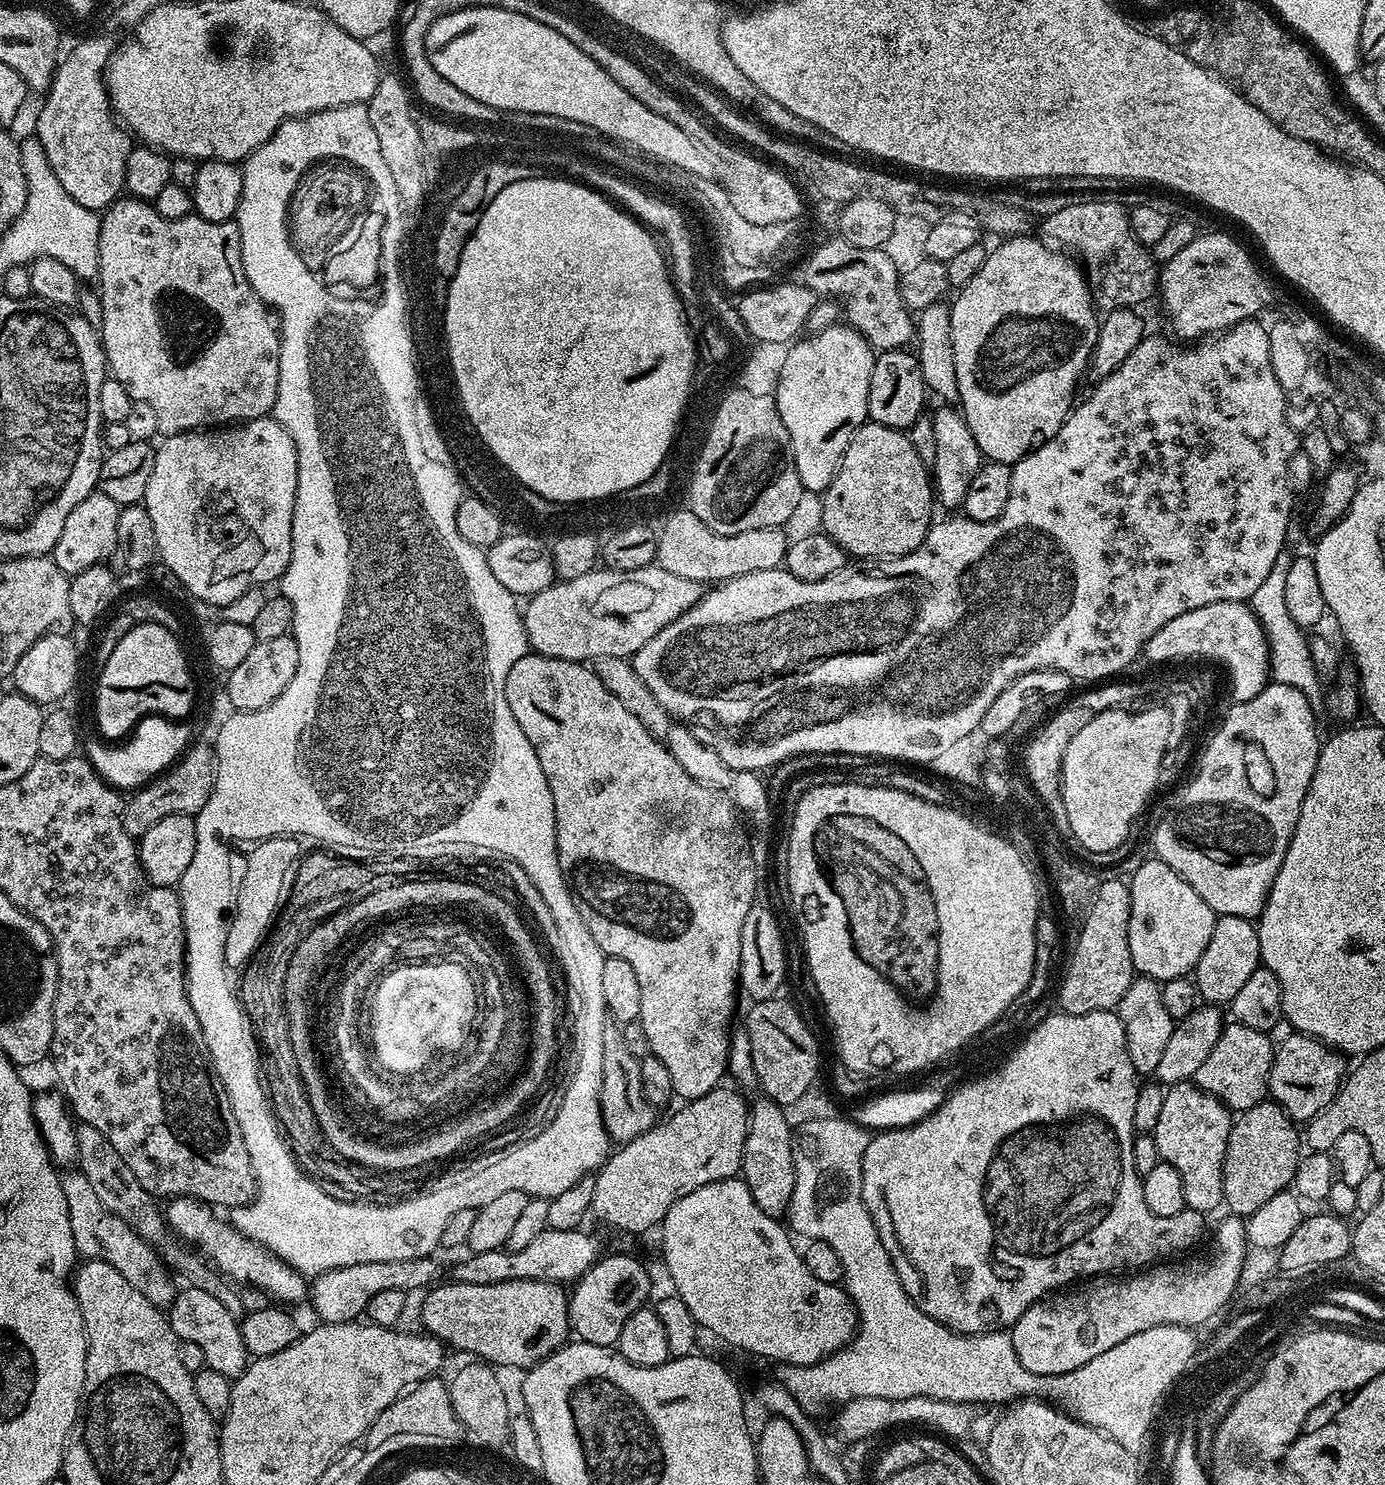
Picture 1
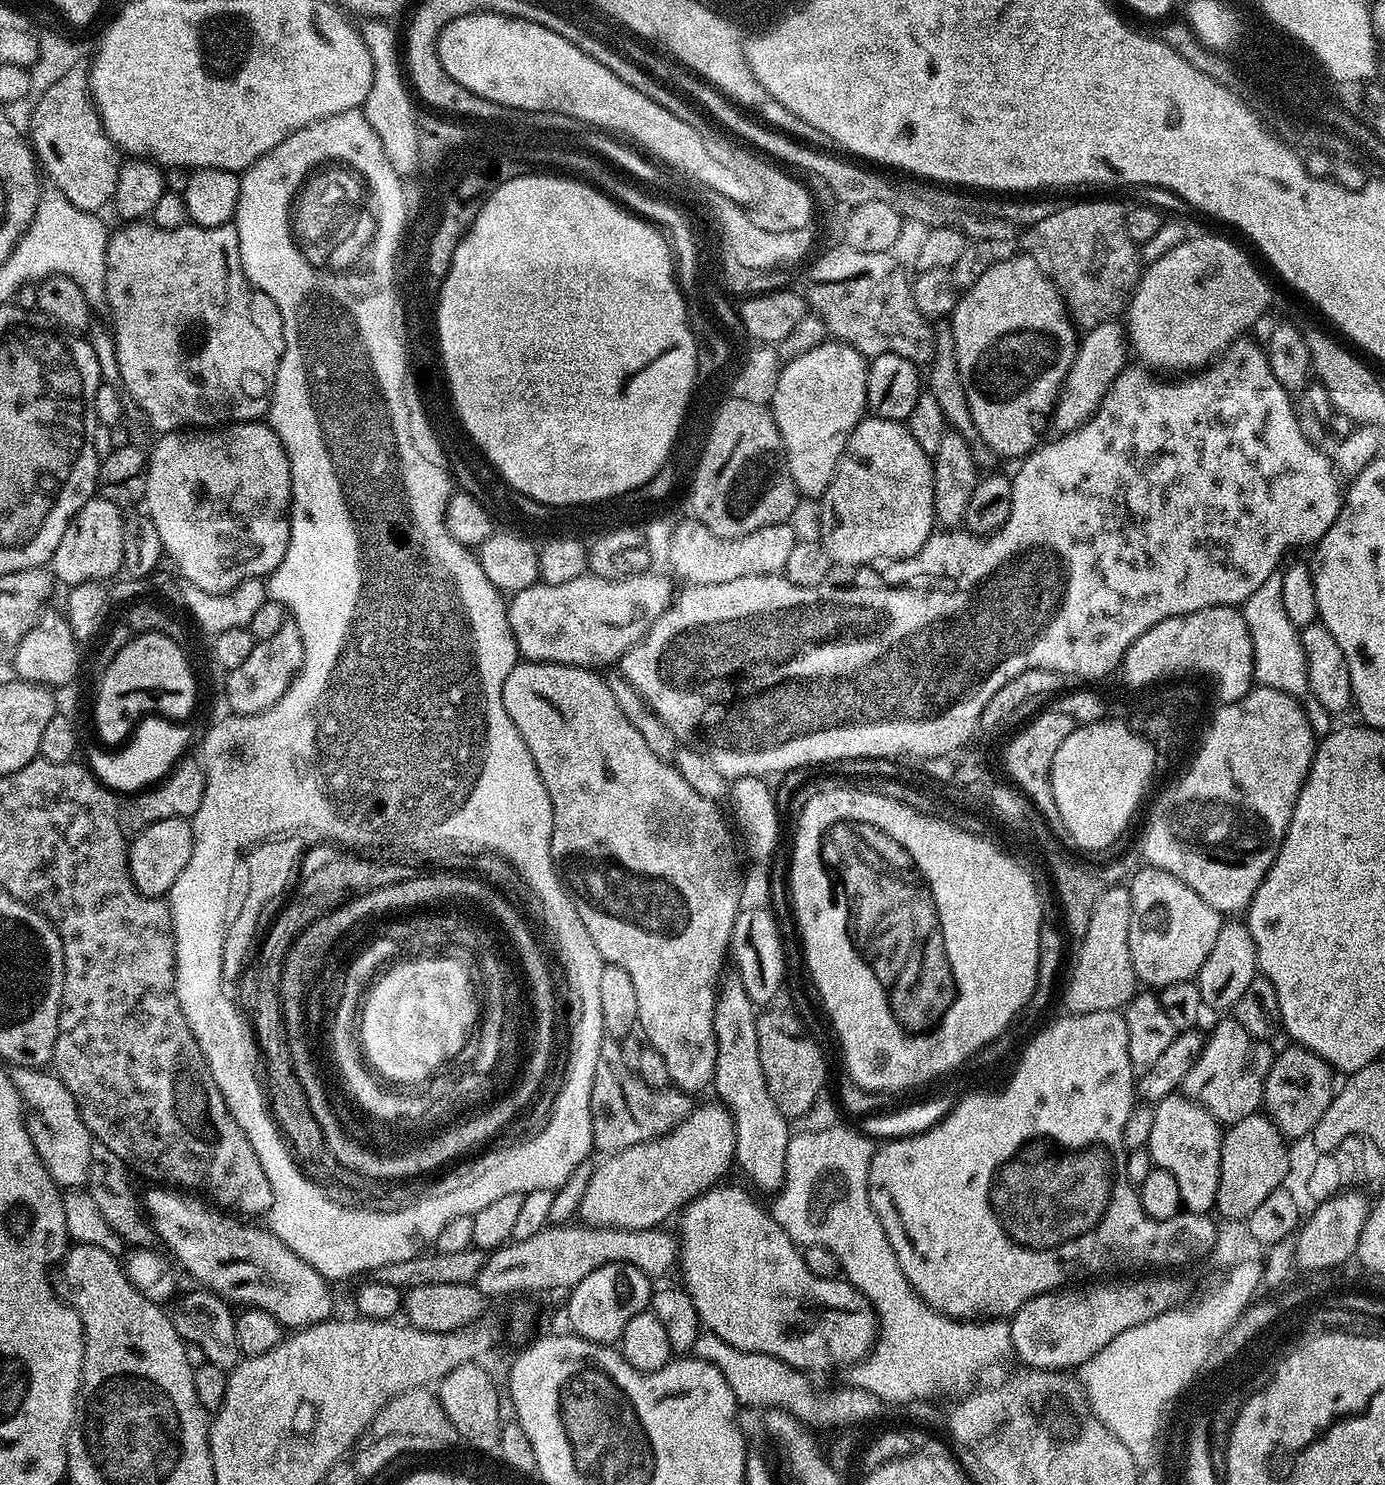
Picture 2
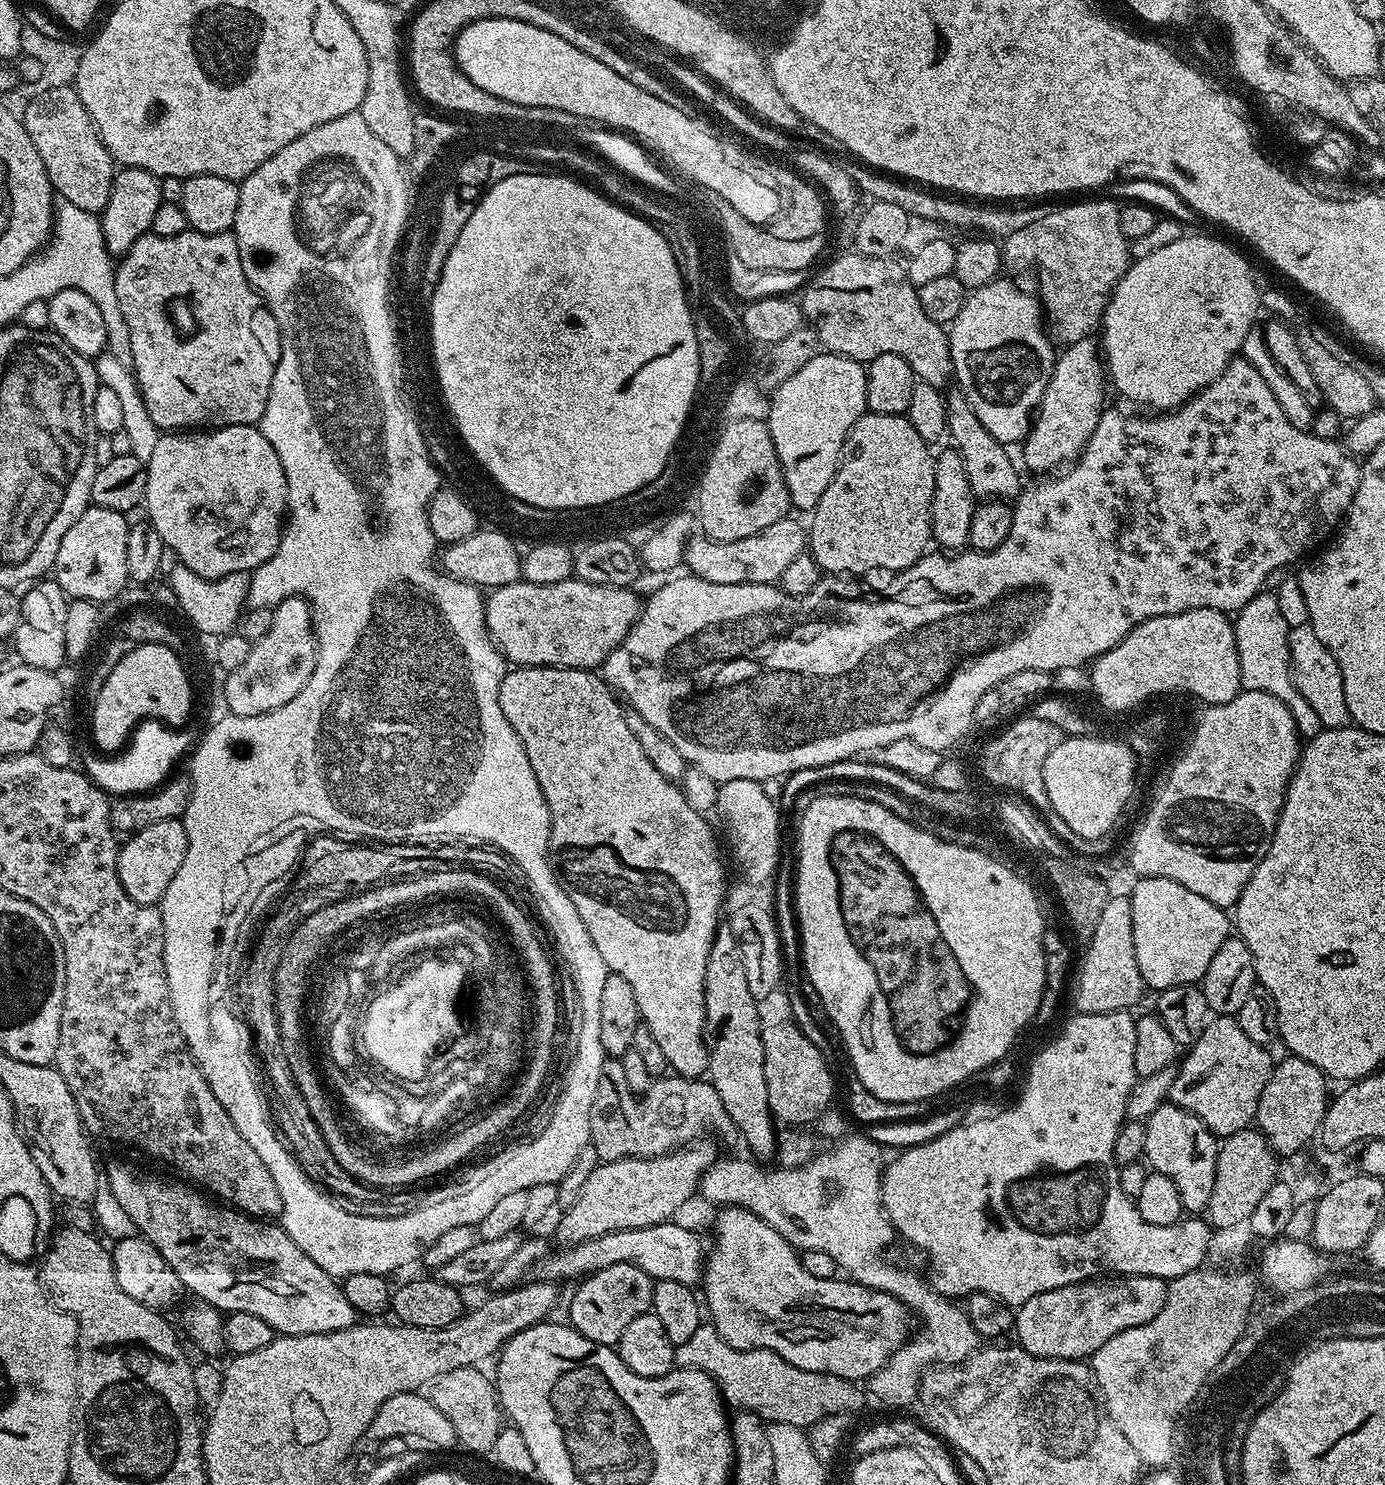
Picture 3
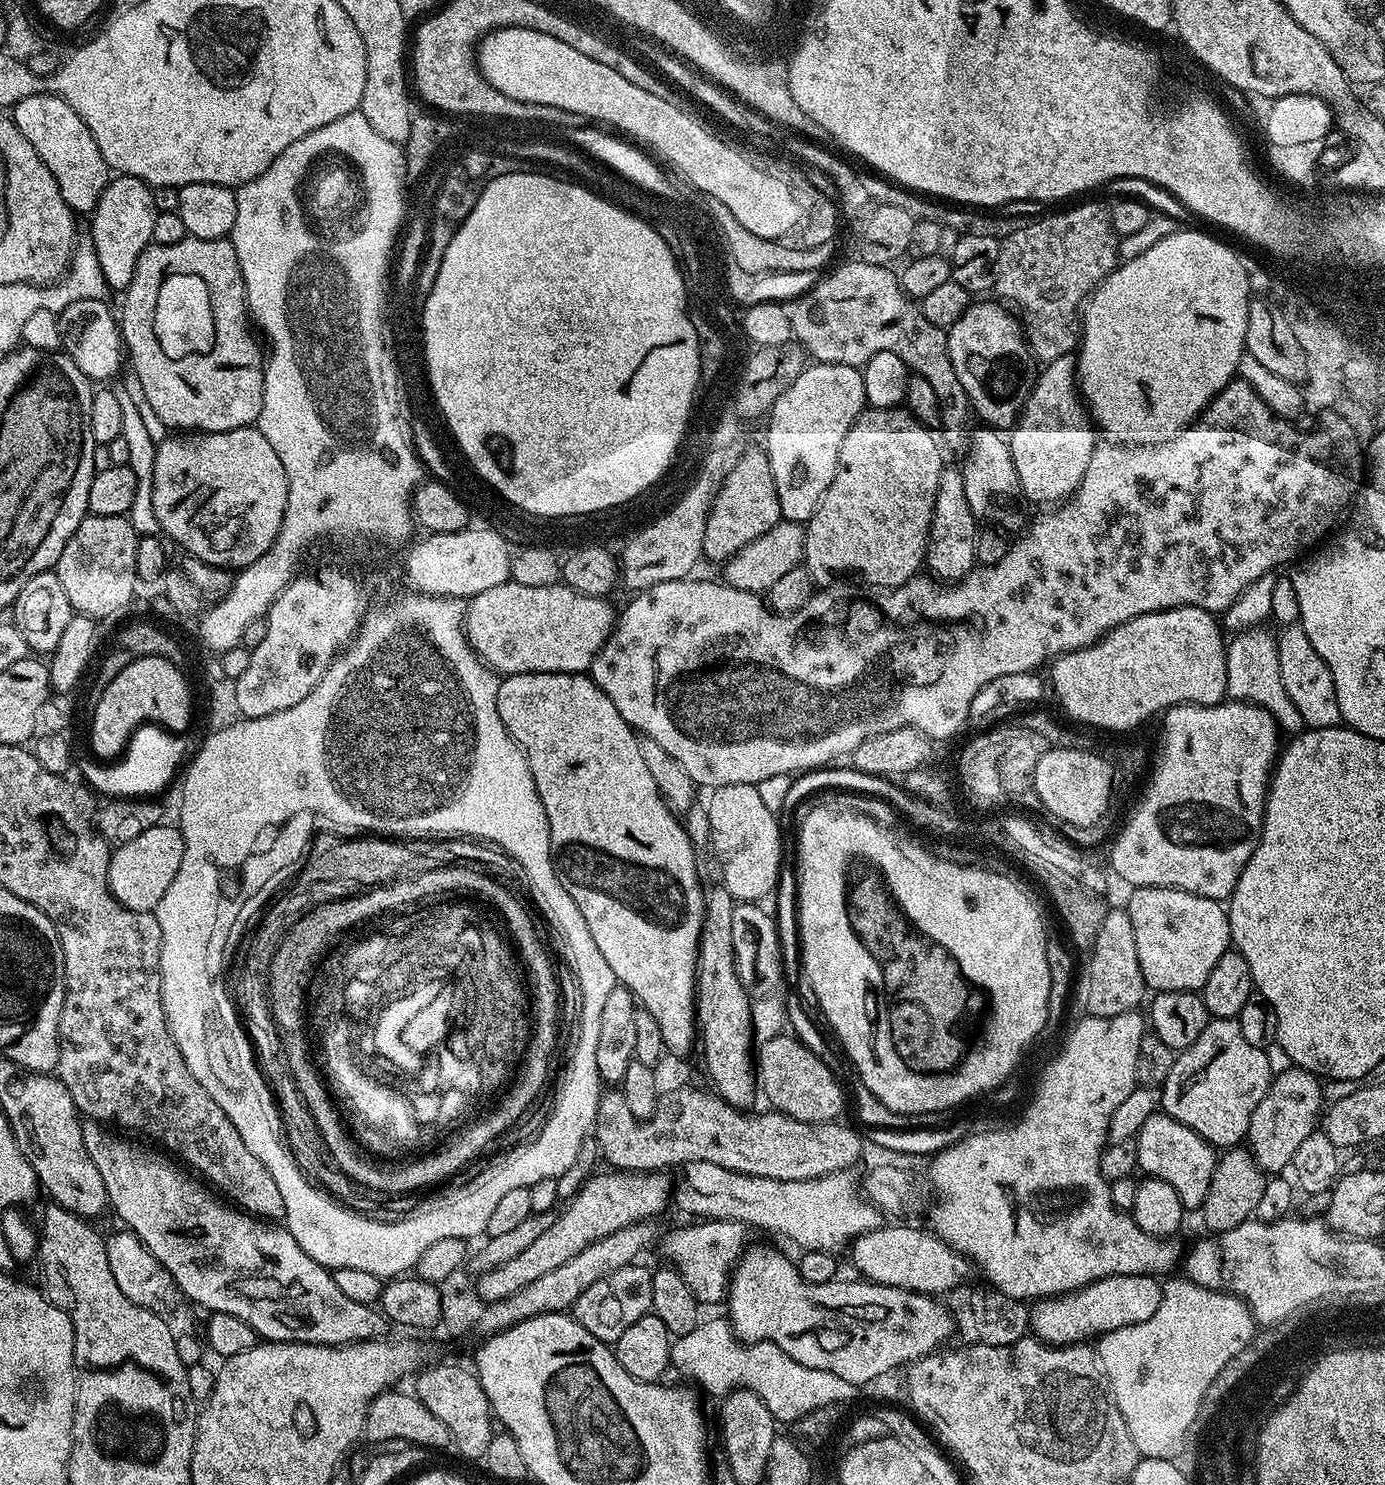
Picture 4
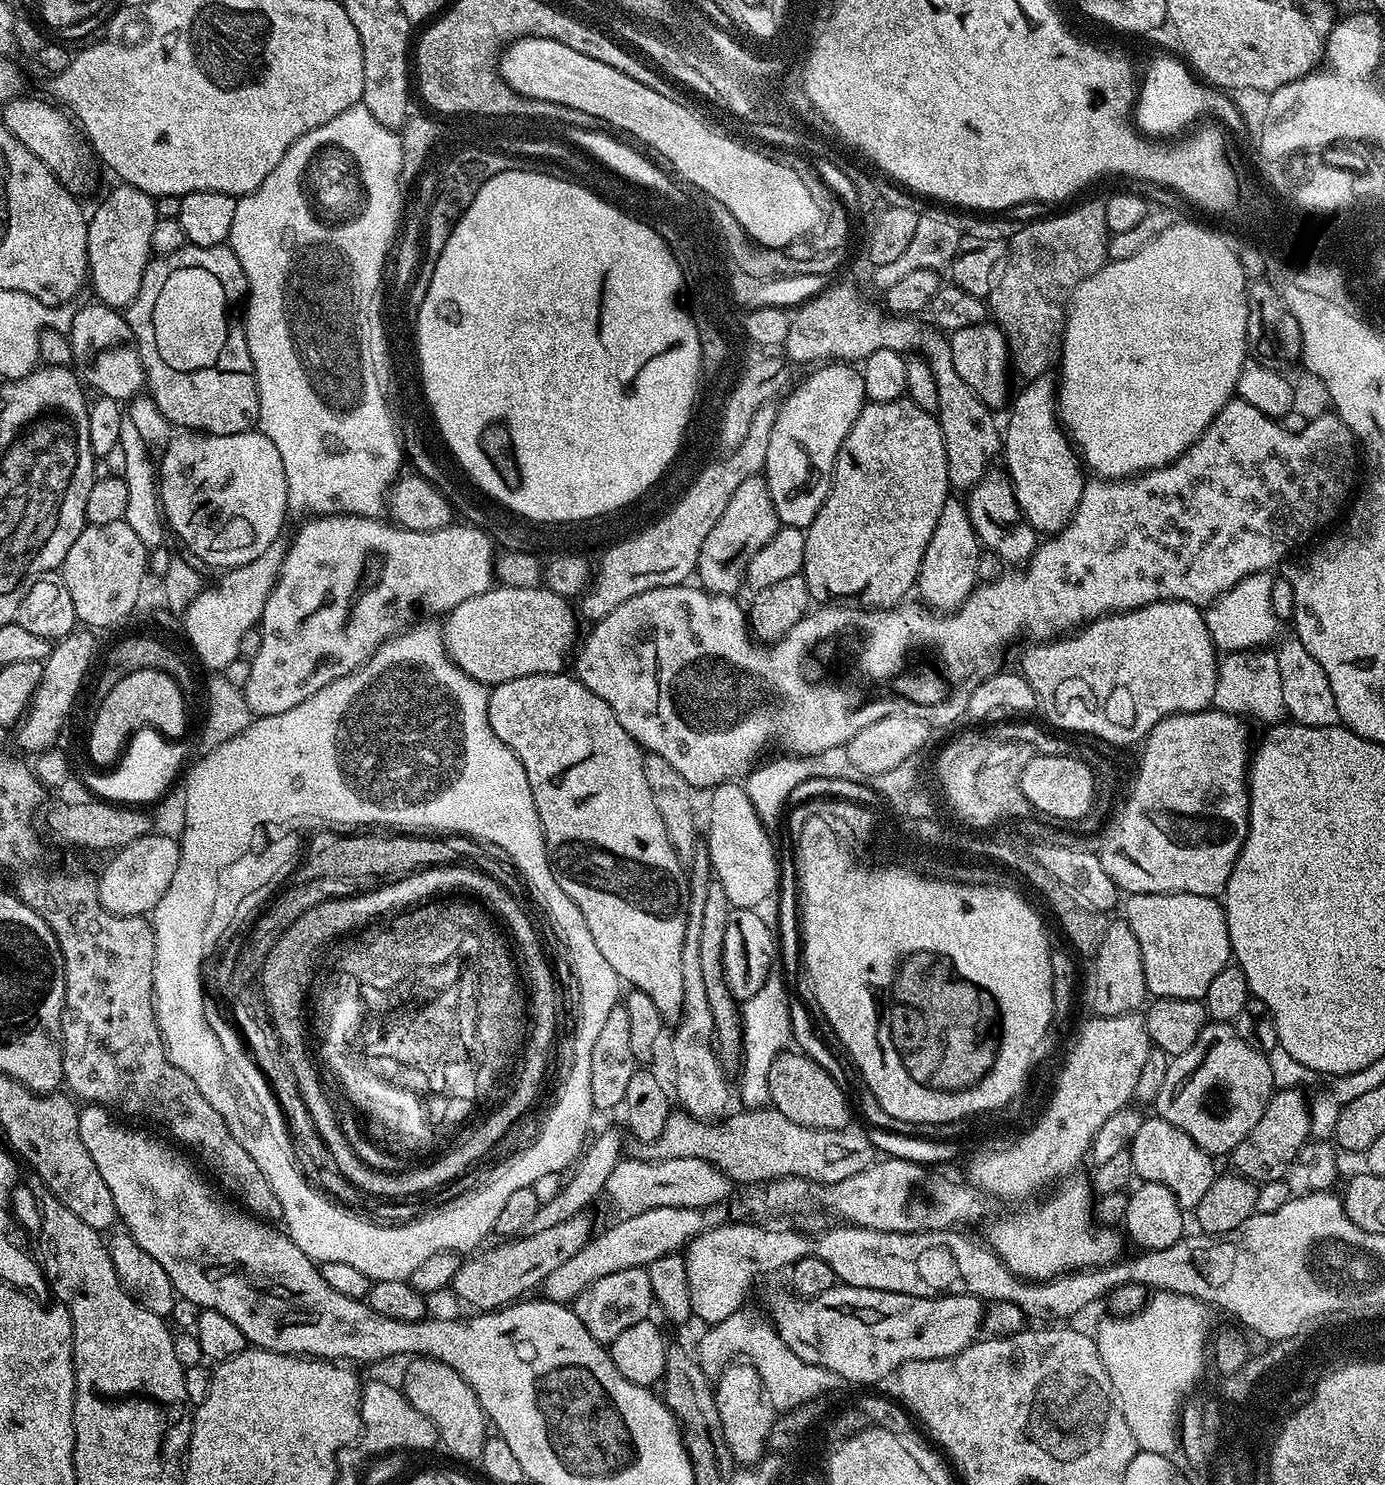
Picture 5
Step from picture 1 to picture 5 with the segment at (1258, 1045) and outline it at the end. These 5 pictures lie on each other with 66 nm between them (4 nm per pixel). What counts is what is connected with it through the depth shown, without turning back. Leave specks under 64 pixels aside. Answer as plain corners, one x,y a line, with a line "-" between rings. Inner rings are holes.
1209,1022
1186,1054
1171,1057
1154,1112
1190,1134
1203,1152
1231,1154
1258,1126
1275,1088
1267,1055
1248,1046
1231,1023

